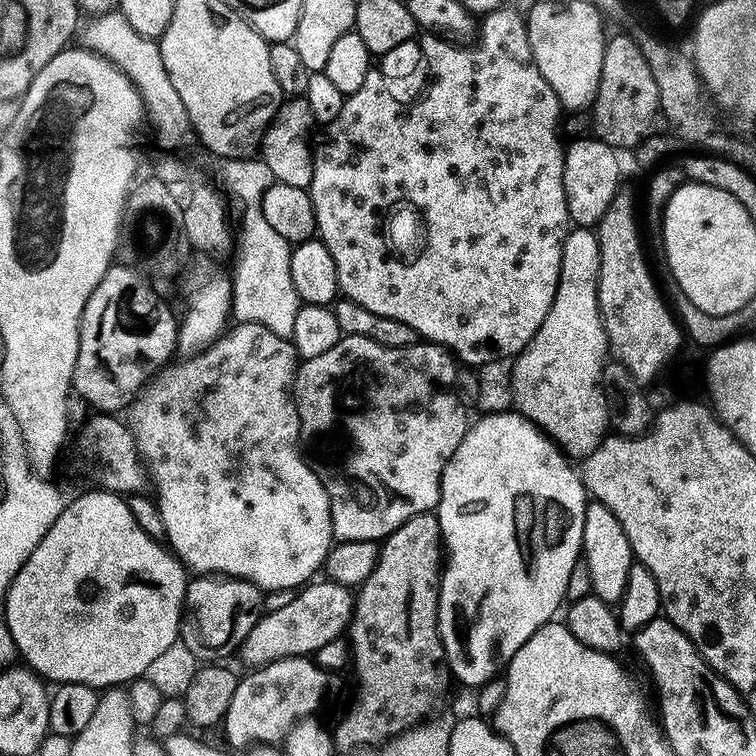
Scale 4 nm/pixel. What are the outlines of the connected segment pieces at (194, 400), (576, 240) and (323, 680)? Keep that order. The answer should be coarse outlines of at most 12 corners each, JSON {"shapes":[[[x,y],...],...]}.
{"shapes":[[[236,322],[134,426],[192,574],[299,589],[334,537],[291,339]],[[573,227],[515,361],[523,411],[583,458],[610,432],[599,242]],[[282,657],[239,679],[222,721],[242,750],[281,743],[329,671]]]}

